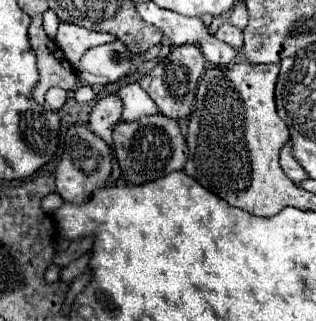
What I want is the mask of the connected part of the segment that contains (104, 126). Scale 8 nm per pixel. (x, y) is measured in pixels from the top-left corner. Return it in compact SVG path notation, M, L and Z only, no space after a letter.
M107 94L105 98L99 98L91 118L89 118L89 130L99 136L113 152L113 140L111 140L111 132L113 126L119 122L121 118L121 100L117 98L117 94Z

